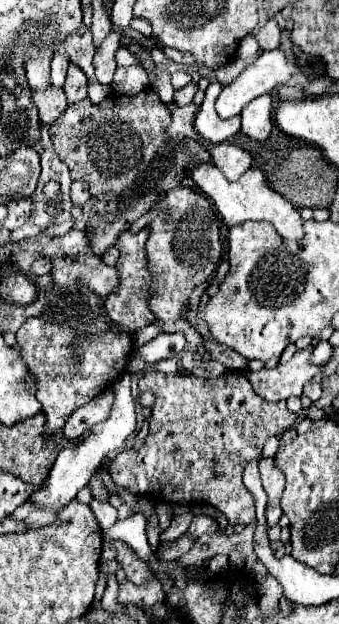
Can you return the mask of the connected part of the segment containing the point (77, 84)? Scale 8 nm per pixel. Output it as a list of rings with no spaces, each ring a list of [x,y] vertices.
[[[70,63],[68,77],[64,83],[64,93],[66,93],[68,105],[74,105],[74,103],[86,99],[86,87],[88,87],[86,75],[82,73],[82,69],[78,69],[74,63]]]

